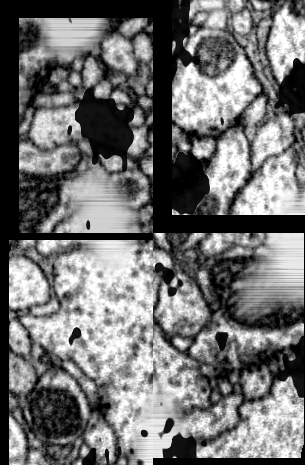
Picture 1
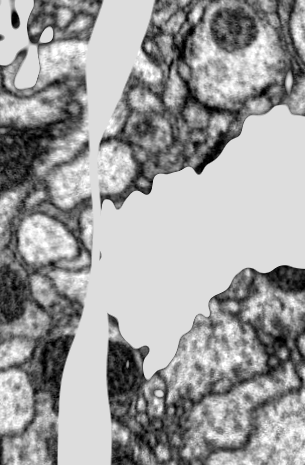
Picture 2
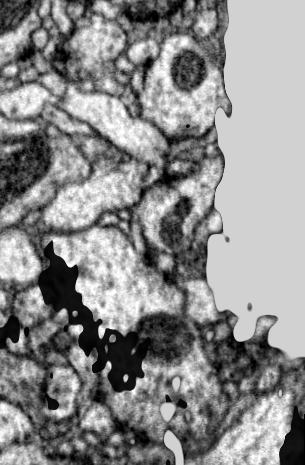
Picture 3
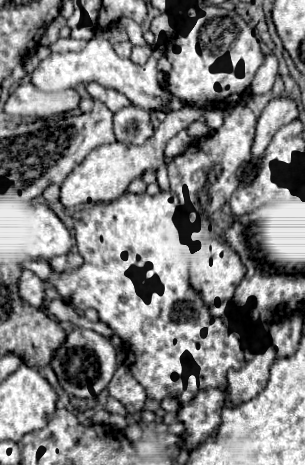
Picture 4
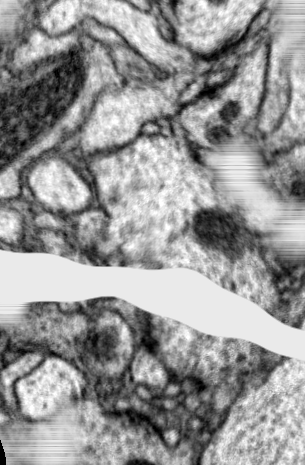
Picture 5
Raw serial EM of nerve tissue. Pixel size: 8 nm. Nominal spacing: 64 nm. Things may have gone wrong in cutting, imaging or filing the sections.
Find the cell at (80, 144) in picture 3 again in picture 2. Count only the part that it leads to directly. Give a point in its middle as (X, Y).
(151, 131)

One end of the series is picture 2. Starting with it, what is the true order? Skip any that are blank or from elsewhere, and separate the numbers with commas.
2, 1, 4, 5, 3

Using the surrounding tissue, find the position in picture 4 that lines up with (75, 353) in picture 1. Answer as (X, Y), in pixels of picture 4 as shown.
(101, 309)

